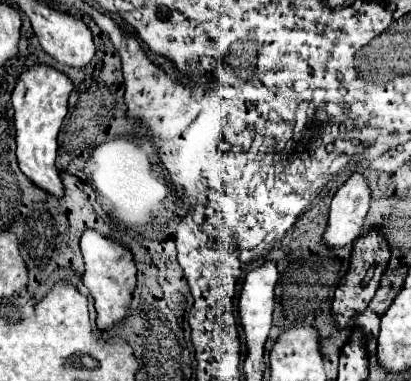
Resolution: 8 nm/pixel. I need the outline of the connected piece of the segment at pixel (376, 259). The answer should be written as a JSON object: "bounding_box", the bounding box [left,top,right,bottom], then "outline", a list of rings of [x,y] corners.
{"bounding_box":[332,229,390,327],"outline":[[[372,229],[368,235],[360,235],[354,241],[350,269],[344,275],[344,279],[340,281],[340,285],[336,287],[336,299],[332,303],[332,311],[334,311],[334,317],[338,323],[352,327],[354,315],[364,311],[364,307],[374,297],[378,283],[380,283],[380,277],[382,277],[384,269],[388,267],[388,259],[390,259],[390,247],[388,247],[388,241],[384,239],[384,235],[380,233],[380,229]]]}

